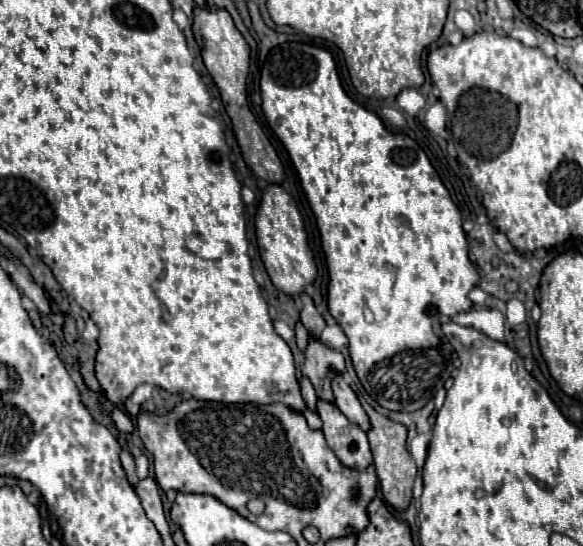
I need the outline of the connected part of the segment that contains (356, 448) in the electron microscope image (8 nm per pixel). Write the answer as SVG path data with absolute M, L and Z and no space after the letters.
M318 400L318 414L322 418L322 432L328 446L334 450L338 460L346 468L366 470L372 464L372 452L368 446L366 432L362 432L330 402Z

